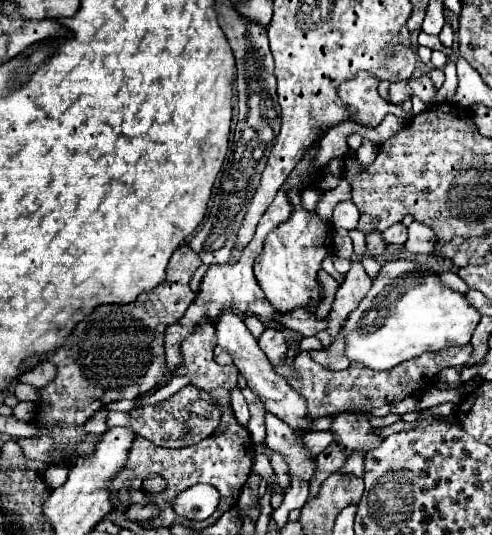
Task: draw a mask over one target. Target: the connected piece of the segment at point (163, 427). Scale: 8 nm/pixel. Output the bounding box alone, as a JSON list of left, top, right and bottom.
[107,385,219,447]

